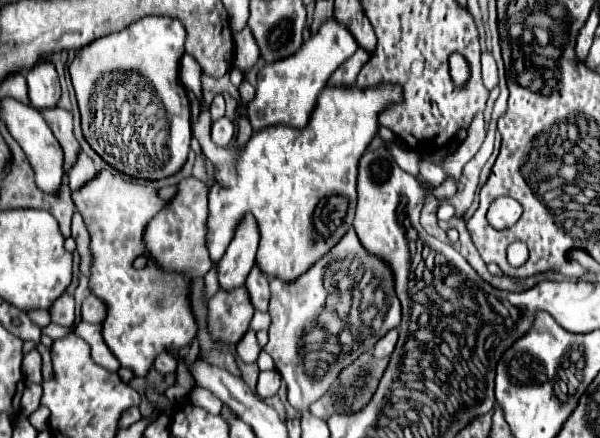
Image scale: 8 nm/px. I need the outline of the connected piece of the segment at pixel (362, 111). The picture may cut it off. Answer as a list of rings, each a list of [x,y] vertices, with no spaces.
[[[379,84],[367,90],[353,88],[333,88],[325,86],[317,98],[317,106],[309,118],[309,124],[301,130],[289,126],[271,126],[255,132],[243,148],[221,148],[211,142],[211,118],[209,108],[201,108],[197,122],[193,124],[193,134],[203,146],[205,156],[213,164],[213,186],[209,194],[209,220],[207,220],[207,248],[213,262],[219,262],[225,254],[225,248],[233,240],[233,232],[245,214],[253,214],[259,226],[259,250],[257,266],[267,276],[277,276],[285,282],[297,280],[305,274],[321,256],[325,256],[345,232],[351,228],[357,204],[355,180],[357,164],[369,142],[377,134],[379,122],[377,114],[381,108],[387,108],[393,102],[401,100],[401,88],[395,84]]]

